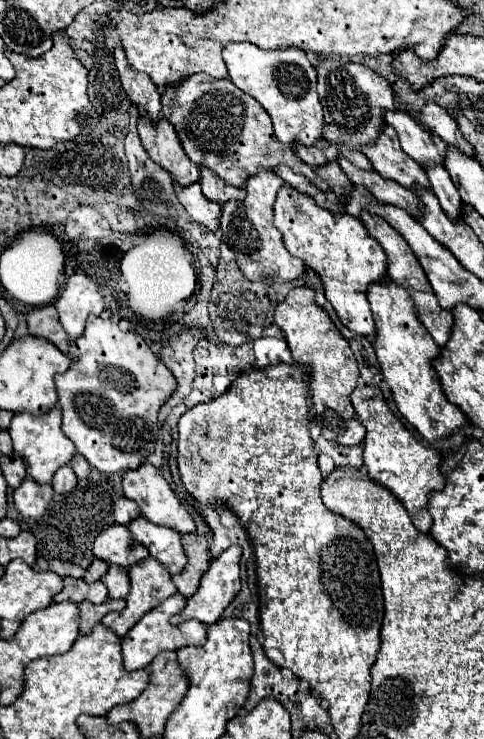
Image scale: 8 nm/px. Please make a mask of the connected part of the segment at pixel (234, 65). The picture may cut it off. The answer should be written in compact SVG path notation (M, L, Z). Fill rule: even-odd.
M228 43L222 49L222 57L224 63L228 67L228 75L232 79L232 83L242 89L244 93L252 95L272 117L272 125L274 125L274 135L288 147L294 147L294 143L302 143L306 147L310 147L314 141L322 139L322 127L324 127L324 119L322 119L322 105L316 93L316 69L312 67L312 63L306 59L304 51L298 51L298 47L286 47L280 51L264 51L256 45L250 43Z

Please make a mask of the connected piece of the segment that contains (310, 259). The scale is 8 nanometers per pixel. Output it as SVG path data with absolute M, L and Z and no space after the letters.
M284 183L274 203L274 225L280 229L290 255L302 259L320 275L326 299L338 313L340 321L358 335L374 335L366 289L372 281L384 279L386 255L382 253L378 241L368 235L364 223L348 213L332 213L322 209L308 199L306 193L298 193L292 185Z

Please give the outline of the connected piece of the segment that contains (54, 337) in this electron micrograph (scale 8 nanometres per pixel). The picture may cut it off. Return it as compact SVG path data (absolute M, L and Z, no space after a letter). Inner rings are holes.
M44 305L44 307L34 307L28 313L28 331L30 335L44 337L52 341L62 353L68 353L68 335L58 323L58 313L54 305Z

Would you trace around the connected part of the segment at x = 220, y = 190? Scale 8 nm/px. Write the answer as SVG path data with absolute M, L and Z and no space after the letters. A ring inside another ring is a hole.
M200 167L200 185L202 185L202 193L208 199L218 201L218 203L226 203L230 199L240 199L242 201L246 197L246 189L244 187L234 187L234 185L224 183L208 167Z

